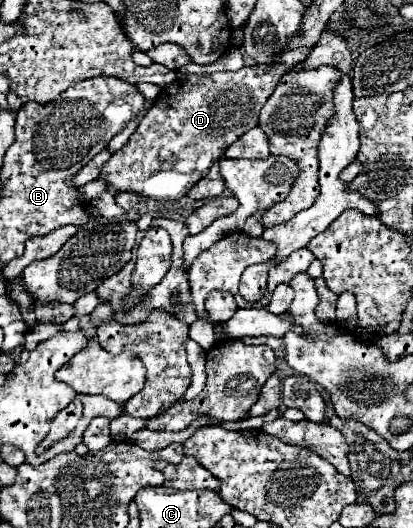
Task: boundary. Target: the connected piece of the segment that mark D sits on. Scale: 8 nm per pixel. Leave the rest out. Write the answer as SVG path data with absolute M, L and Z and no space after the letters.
M291 47L291 51L283 51L283 59L279 59L271 67L243 67L239 71L209 75L179 75L171 85L161 89L159 97L153 101L153 107L145 113L129 141L103 165L99 179L105 181L107 189L111 191L135 191L157 201L173 201L185 197L189 189L211 169L211 165L223 157L223 151L235 139L239 139L239 135L257 125L259 109L273 93L275 83L281 79L287 67L291 67L291 63L299 63L301 57L303 53L299 51L299 47Z

